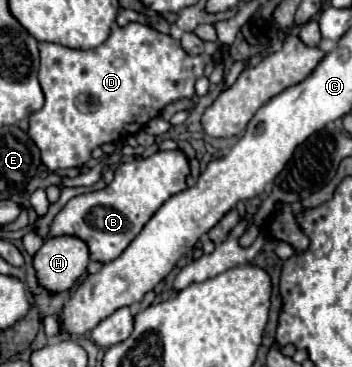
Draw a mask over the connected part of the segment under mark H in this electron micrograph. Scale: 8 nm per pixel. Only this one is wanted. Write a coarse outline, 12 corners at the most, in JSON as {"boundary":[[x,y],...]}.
{"boundary":[[76,236],[46,238],[34,256],[38,282],[72,288],[86,272],[88,246]]}

